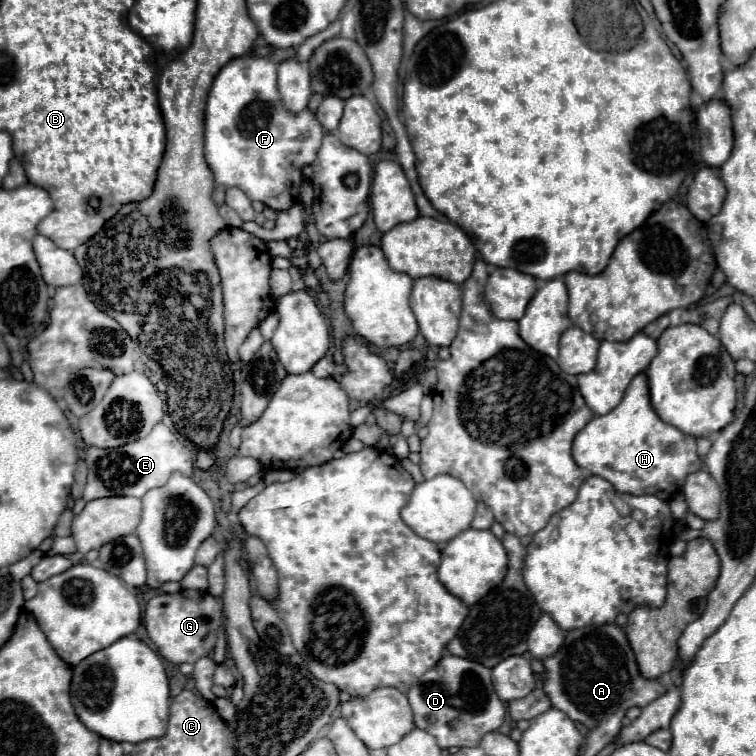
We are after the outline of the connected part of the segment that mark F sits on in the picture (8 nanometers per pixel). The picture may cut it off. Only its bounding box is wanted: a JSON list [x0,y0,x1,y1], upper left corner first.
[204,58,324,210]

